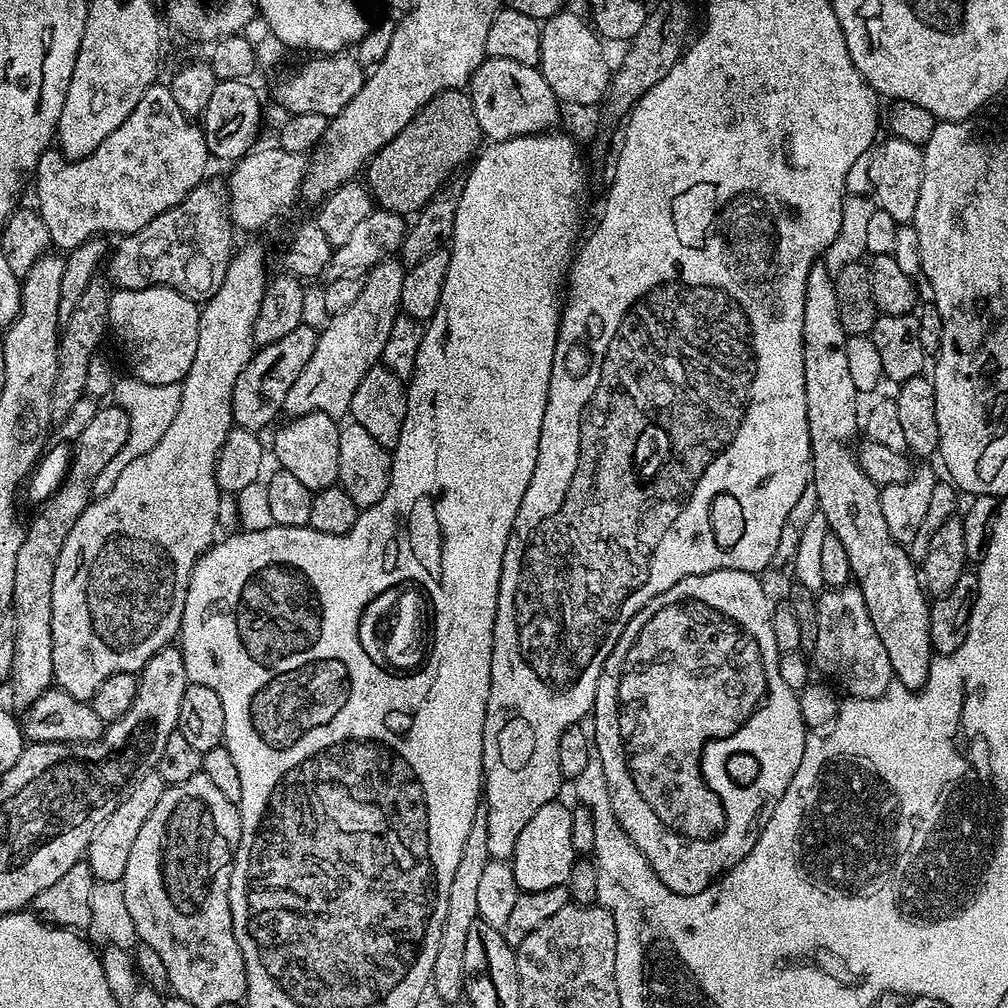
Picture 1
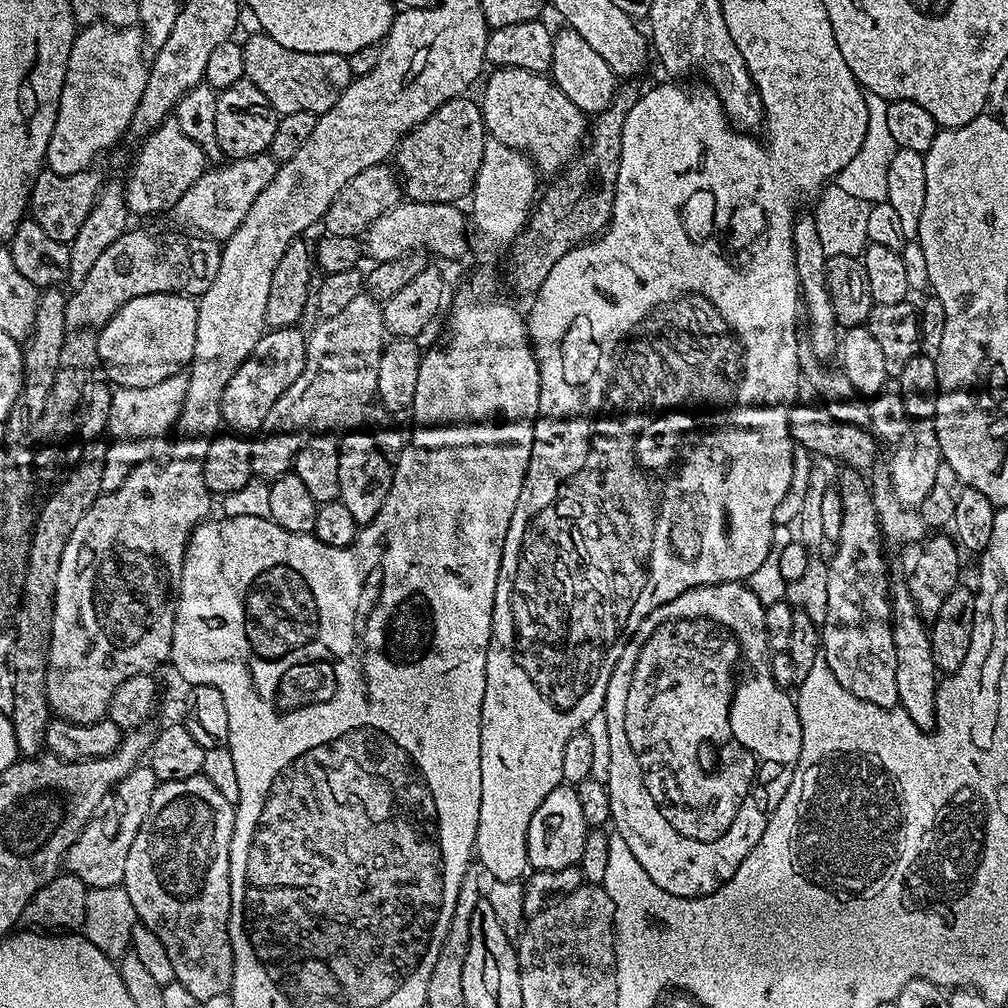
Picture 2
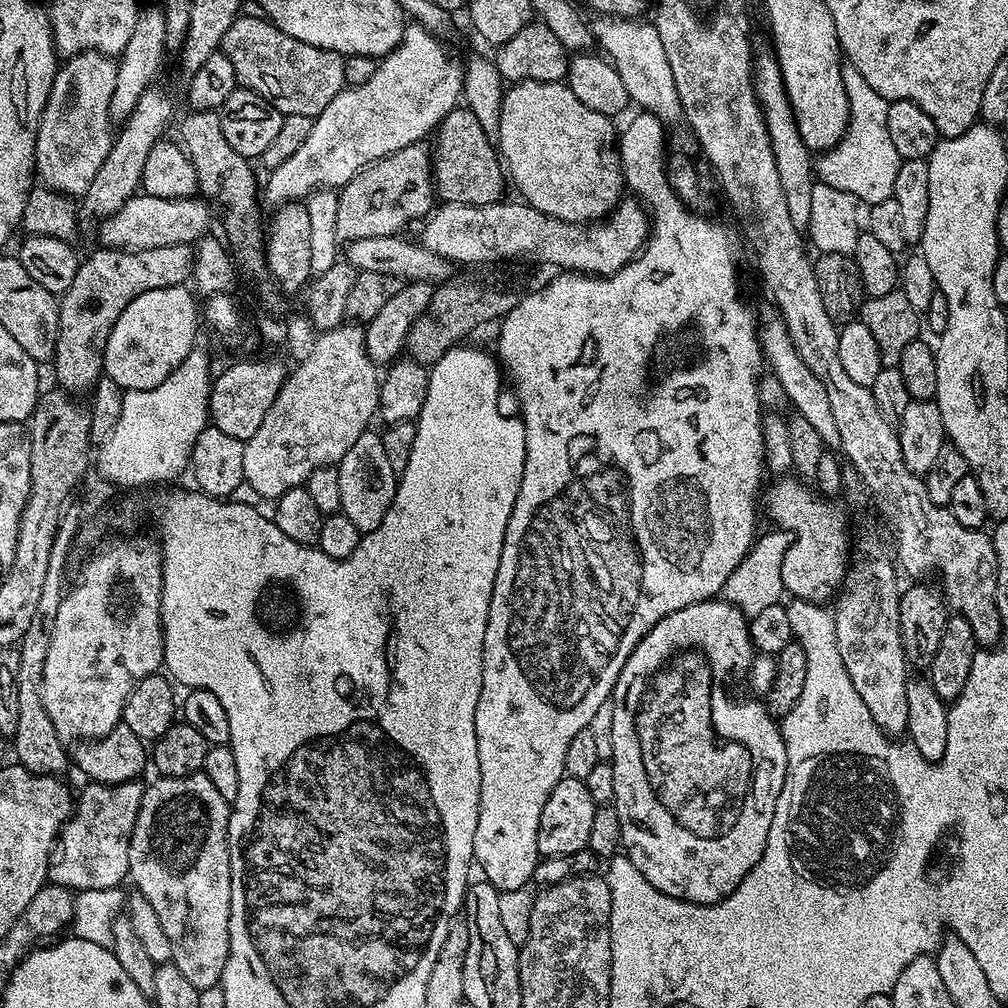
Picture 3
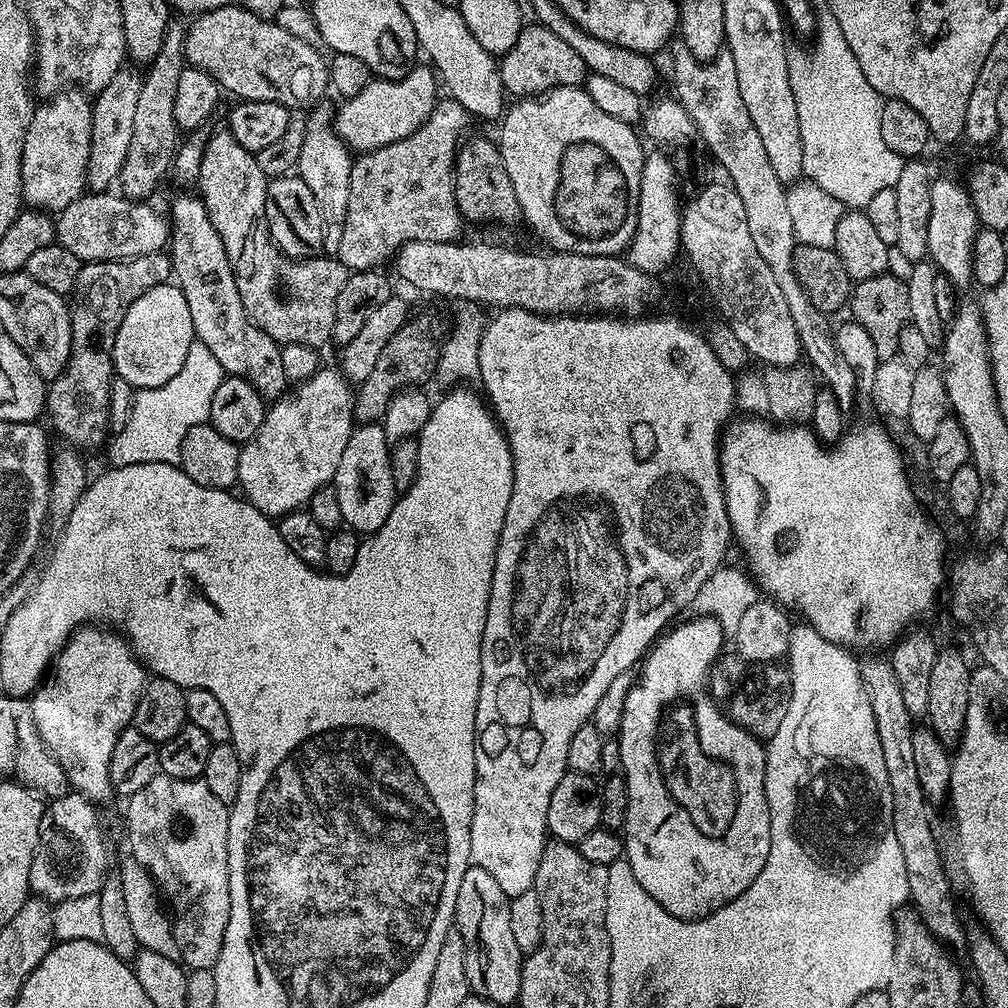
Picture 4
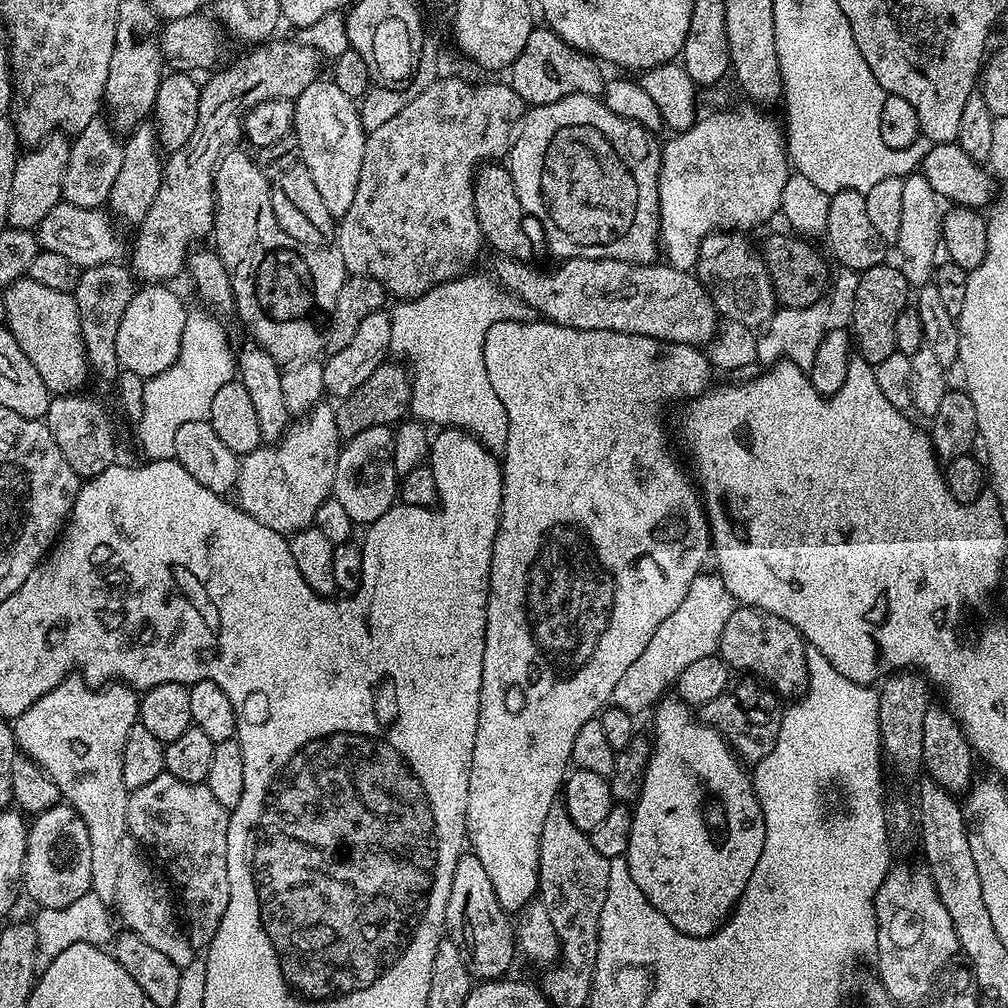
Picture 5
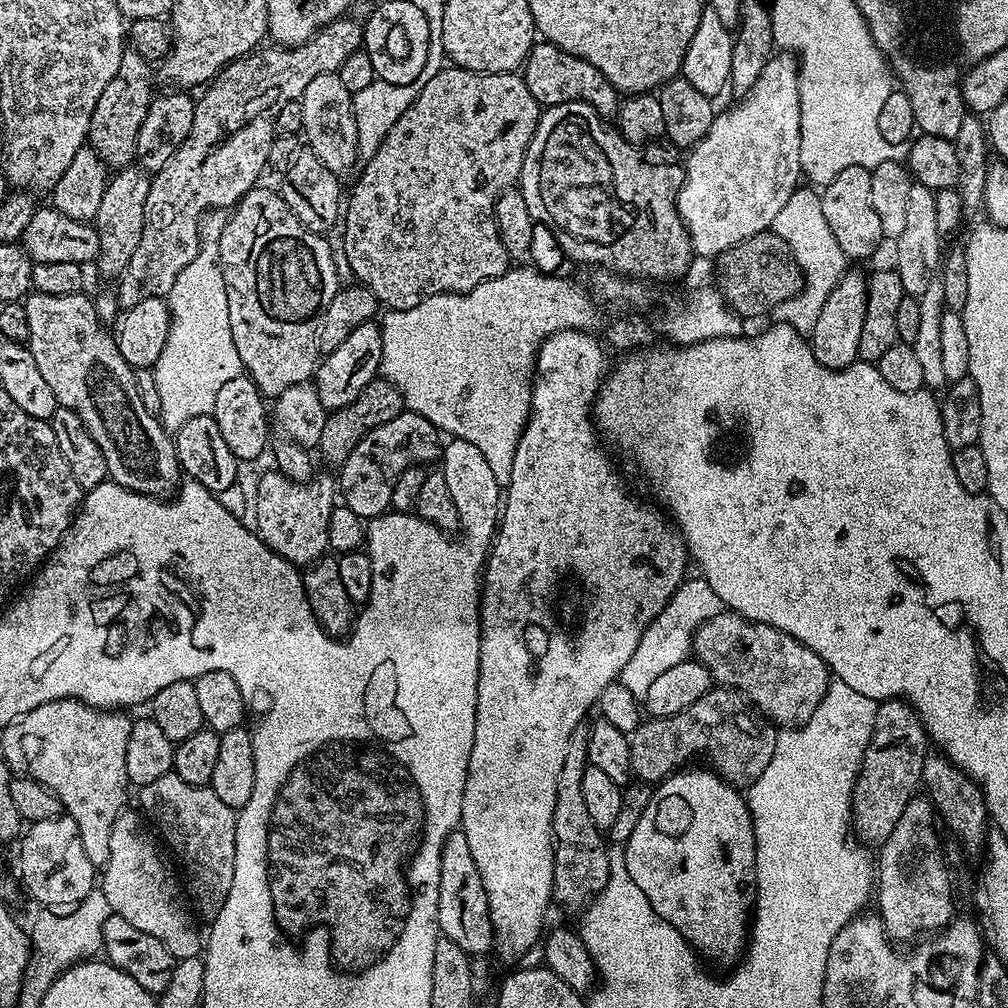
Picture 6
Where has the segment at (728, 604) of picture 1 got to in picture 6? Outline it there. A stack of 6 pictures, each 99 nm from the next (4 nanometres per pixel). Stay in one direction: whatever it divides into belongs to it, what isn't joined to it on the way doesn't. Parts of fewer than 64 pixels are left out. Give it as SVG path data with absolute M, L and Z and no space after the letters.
M688 766L655 785L634 834L623 845L626 870L642 894L705 961L732 966L745 955L756 898L756 839L747 799L707 767Z

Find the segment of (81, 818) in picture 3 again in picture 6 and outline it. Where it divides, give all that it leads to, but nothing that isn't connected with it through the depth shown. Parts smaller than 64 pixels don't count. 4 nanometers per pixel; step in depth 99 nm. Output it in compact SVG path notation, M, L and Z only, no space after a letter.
M66 814L60 815L58 818L46 818L46 822L38 822L37 824L28 824L26 831L19 837L18 845L20 844L20 876L19 879L22 881L24 879L24 884L28 887L28 892L33 896L34 899L40 903L39 907L44 910L51 910L53 912L66 912L70 908L76 908L82 902L82 898L86 898L86 894L90 894L94 891L94 884L92 884L92 879L97 879L98 872L97 869L92 867L90 858L86 858L86 849L82 847L82 838L78 834L78 822L74 822L74 818L70 818Z

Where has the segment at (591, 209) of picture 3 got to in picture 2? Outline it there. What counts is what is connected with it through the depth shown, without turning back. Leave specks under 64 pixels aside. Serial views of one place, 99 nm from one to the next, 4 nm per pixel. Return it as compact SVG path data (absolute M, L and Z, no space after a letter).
M498 68L487 76L483 81L484 100L479 101L487 135L524 153L537 173L559 173L585 143L586 113L570 102L547 75L521 68Z

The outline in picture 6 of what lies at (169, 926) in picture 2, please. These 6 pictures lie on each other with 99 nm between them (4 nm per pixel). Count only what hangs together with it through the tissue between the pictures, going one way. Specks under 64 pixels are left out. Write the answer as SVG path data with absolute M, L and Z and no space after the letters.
M174 771L162 774L162 778L157 778L155 782L143 785L139 792L139 811L158 833L166 848L168 843L167 851L174 860L176 855L175 863L194 904L196 899L195 907L198 912L200 907L202 915L208 916L207 918L216 917L234 882L237 809L226 806L226 802L222 802L222 798L214 794L211 786L190 786L190 782L182 782L182 778L178 778Z

